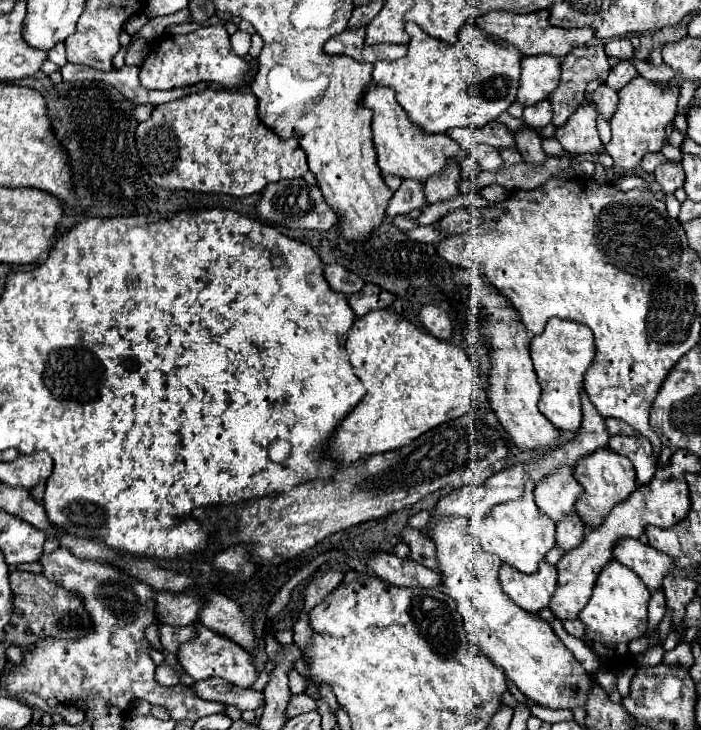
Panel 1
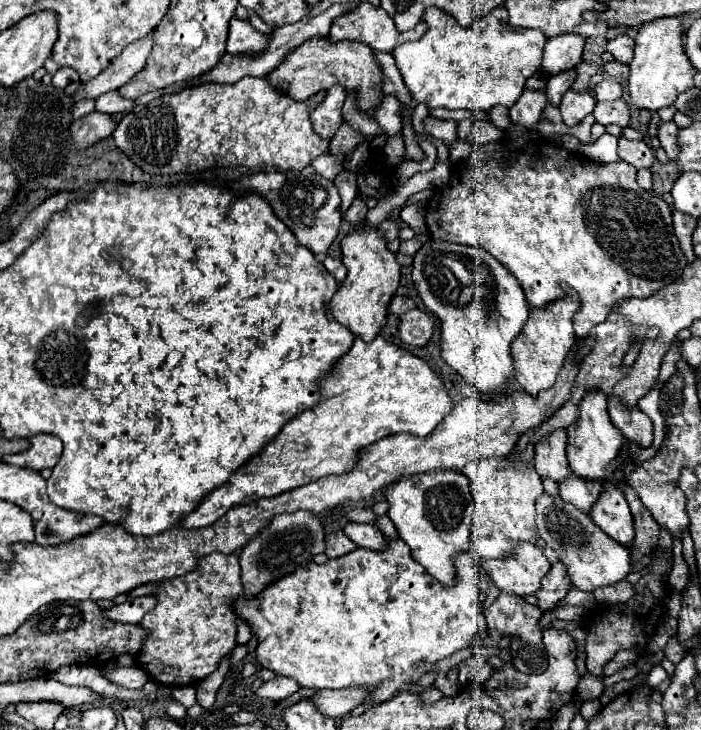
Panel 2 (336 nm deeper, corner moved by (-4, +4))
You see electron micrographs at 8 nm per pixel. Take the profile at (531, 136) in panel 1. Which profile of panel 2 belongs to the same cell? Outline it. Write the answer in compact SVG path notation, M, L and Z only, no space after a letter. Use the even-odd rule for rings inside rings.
M524 90L522 96L518 98L518 102L510 108L510 118L514 124L532 128L538 124L540 114L544 110L544 106L548 104L546 94L540 90Z

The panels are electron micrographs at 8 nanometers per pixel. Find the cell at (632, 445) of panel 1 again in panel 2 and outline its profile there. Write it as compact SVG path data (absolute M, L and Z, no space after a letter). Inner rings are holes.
M608 396L608 412L612 424L622 432L626 440L640 444L642 448L652 444L652 420L640 408L630 408L616 396Z

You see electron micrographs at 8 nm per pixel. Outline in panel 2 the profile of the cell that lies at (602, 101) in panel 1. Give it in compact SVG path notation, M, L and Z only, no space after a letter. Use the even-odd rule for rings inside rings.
M616 100L616 102L600 102L594 108L594 118L598 124L608 126L608 124L618 124L620 128L628 126L630 120L630 108L624 100Z

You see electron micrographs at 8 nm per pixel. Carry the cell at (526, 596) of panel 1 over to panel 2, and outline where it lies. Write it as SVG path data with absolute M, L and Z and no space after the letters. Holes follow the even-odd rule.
M520 544L520 548L514 548L514 556L480 560L480 564L500 590L516 596L534 594L550 570L550 562L534 544Z

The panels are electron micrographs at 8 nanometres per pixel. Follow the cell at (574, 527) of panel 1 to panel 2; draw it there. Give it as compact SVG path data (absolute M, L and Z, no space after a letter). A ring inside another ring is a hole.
M574 474L566 476L566 480L562 480L560 484L560 496L566 502L580 508L582 512L590 512L600 492L602 492L602 480L594 480L594 484L590 484L590 480L582 480L580 476Z

